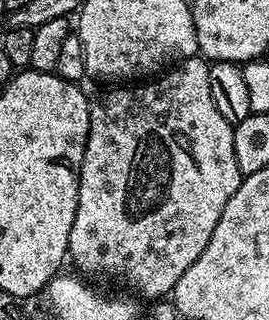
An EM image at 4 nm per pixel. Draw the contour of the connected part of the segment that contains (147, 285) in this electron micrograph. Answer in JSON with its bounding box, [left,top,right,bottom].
[68,56,244,300]

